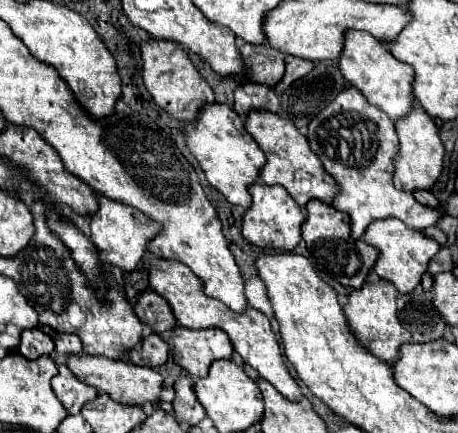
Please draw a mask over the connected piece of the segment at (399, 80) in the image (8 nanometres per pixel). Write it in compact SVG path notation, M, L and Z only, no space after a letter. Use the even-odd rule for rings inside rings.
M348 31L346 45L340 55L340 71L346 81L350 81L368 101L382 109L392 121L398 121L410 113L414 107L414 69L398 61L384 45L380 45L370 33Z

